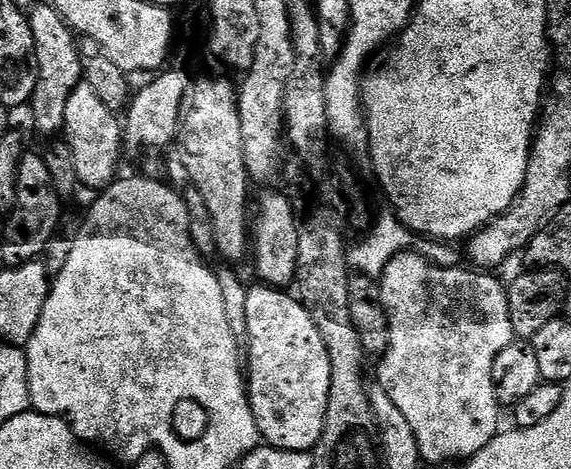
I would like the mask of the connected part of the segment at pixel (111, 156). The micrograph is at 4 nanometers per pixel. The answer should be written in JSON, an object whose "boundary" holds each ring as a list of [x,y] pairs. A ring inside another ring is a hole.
{"boundary":[[[80,81],[69,96],[63,130],[69,148],[73,148],[73,165],[77,168],[80,187],[87,189],[88,186],[94,192],[106,190],[120,173],[119,153],[125,150],[125,126],[120,115],[105,108],[104,102],[93,93],[93,88],[89,88],[87,82]]]}

